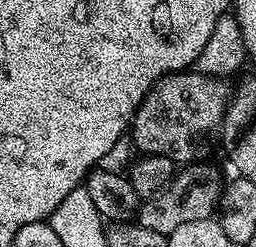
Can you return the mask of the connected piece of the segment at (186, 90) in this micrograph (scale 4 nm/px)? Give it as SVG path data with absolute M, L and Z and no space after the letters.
M198 71L170 73L153 86L145 95L131 121L129 141L136 145L140 154L165 156L186 167L203 163L220 144L223 117L229 100L228 82L221 77L211 77Z

